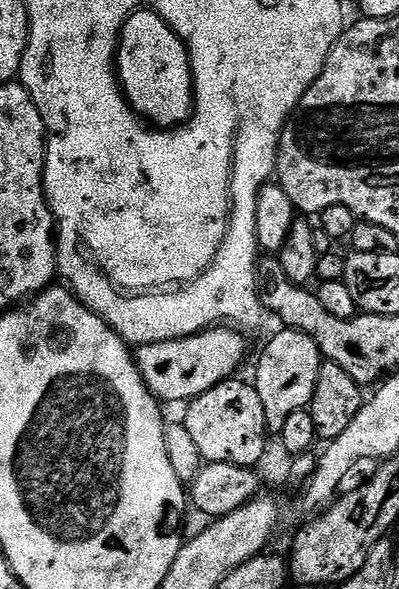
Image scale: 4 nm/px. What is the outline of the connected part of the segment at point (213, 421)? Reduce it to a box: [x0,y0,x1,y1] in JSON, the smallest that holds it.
[183,380,271,468]

